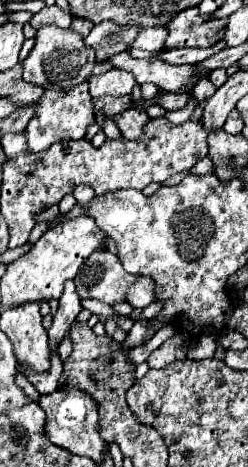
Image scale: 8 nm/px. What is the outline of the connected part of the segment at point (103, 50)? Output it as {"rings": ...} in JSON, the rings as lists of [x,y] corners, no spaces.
{"rings":[[[103,21],[93,27],[93,31],[87,35],[85,45],[95,49],[97,61],[109,59],[121,51],[125,51],[133,39],[137,37],[141,29],[137,25],[127,25],[127,27],[117,27],[111,21]]]}

